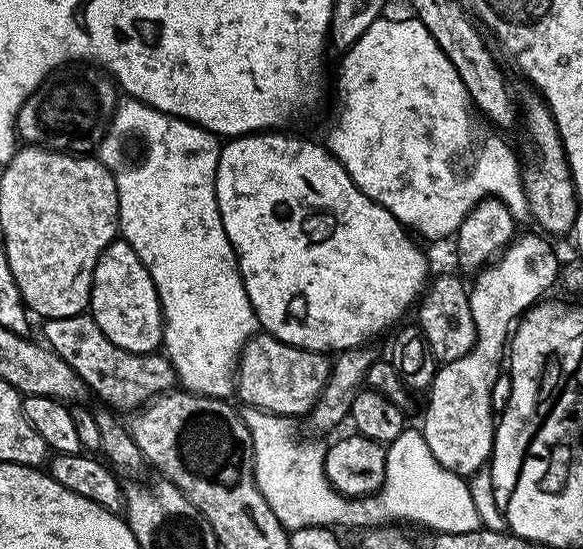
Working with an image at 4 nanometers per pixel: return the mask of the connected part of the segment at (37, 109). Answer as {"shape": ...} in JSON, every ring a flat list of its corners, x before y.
{"shape":[[68,66,44,81,16,116,19,139,28,146,88,154,99,149,108,123,116,112,117,85,109,73,96,66]]}

